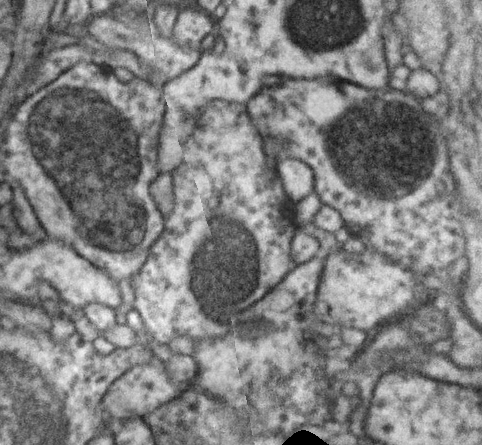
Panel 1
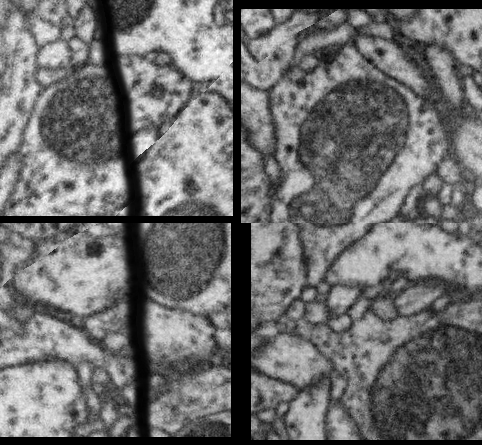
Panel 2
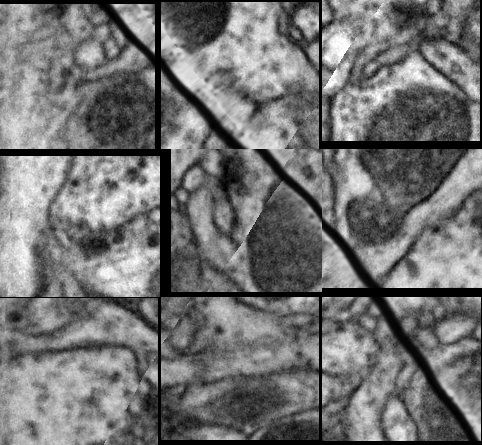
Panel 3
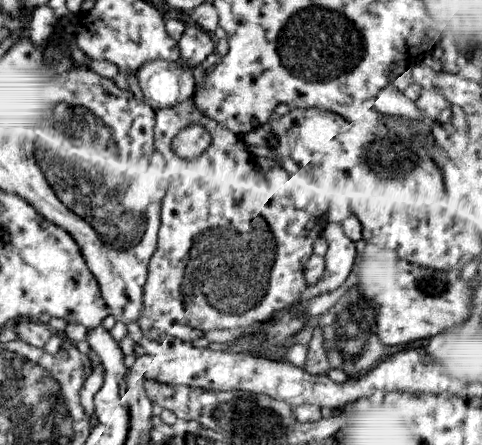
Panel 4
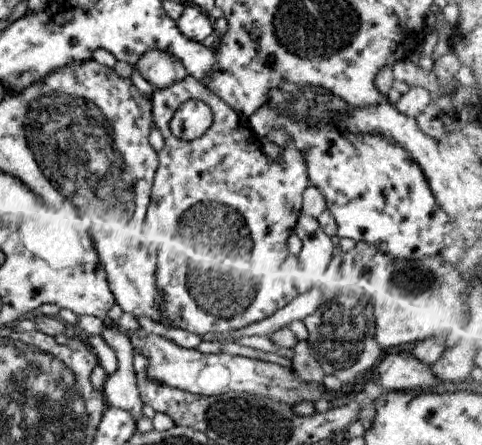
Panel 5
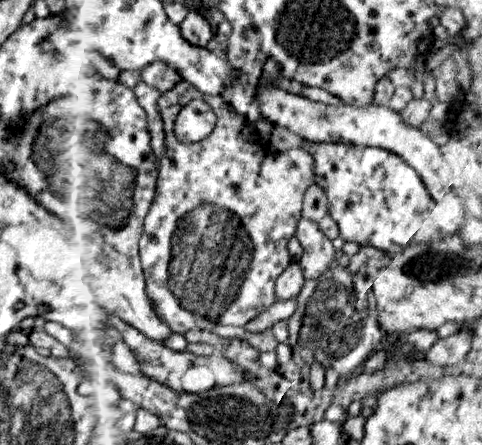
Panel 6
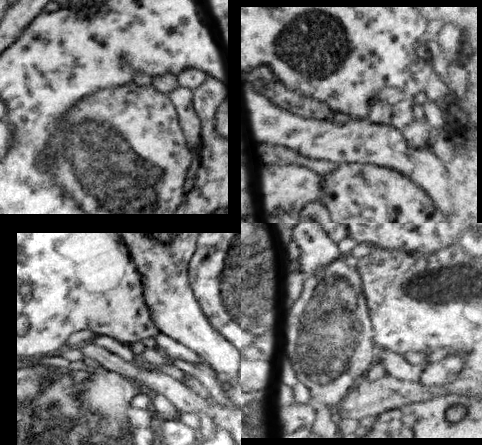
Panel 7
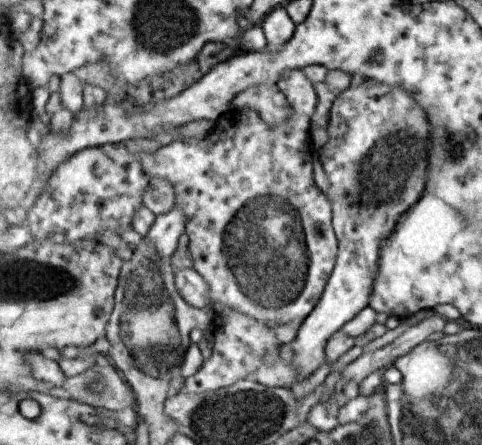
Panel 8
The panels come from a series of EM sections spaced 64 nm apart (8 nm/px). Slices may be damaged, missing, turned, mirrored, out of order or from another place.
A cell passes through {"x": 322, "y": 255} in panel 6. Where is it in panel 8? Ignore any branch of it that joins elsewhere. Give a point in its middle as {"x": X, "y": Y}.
{"x": 166, "y": 234}

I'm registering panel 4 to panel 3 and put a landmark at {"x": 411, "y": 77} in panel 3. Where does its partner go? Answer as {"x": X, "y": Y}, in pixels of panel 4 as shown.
{"x": 78, "y": 86}

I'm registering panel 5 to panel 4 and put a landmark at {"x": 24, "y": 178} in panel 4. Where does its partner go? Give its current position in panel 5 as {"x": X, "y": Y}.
{"x": 12, "y": 162}

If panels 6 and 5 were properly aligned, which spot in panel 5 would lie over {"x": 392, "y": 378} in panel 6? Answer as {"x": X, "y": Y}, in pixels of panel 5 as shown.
{"x": 394, "y": 395}

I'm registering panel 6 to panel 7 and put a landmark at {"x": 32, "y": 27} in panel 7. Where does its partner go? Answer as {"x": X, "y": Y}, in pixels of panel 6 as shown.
{"x": 13, "y": 33}

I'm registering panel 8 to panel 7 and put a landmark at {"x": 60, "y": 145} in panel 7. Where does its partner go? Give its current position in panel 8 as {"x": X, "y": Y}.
{"x": 437, "y": 137}

